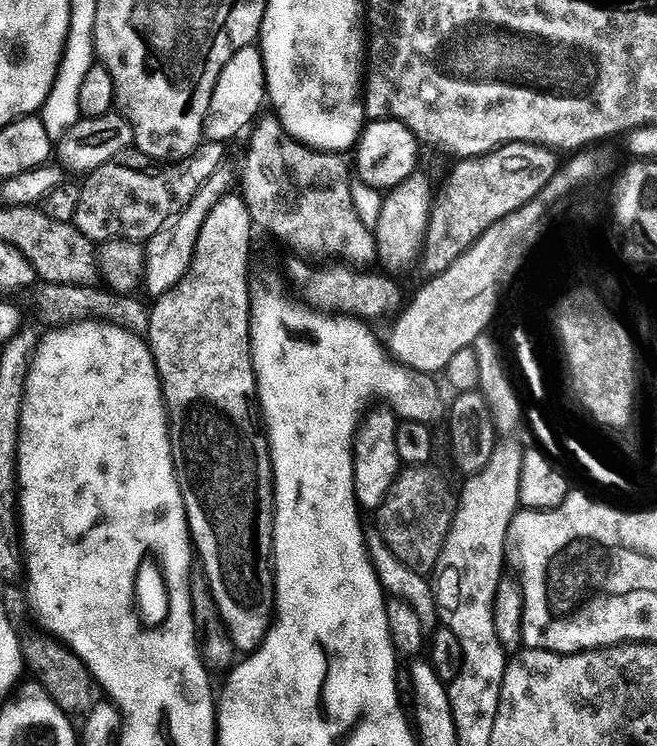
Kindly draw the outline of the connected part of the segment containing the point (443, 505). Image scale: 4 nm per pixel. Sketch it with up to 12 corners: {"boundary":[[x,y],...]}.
{"boundary":[[432,466],[405,467],[378,525],[390,550],[437,571],[454,496]]}

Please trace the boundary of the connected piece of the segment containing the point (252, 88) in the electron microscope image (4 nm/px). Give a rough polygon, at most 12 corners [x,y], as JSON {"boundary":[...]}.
{"boundary":[[259,47],[223,68],[208,111],[207,141],[249,129],[267,99]]}

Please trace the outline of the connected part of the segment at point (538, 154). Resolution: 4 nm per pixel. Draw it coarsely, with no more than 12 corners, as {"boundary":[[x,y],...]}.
{"boundary":[[553,149],[461,159],[432,206],[429,277],[558,176]]}

